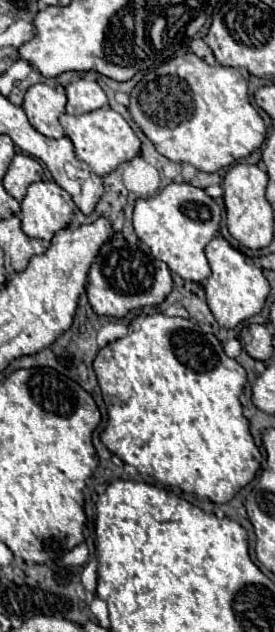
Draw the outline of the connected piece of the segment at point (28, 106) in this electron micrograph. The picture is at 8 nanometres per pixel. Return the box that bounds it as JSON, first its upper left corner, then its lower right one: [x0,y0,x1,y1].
[22,84,66,138]

